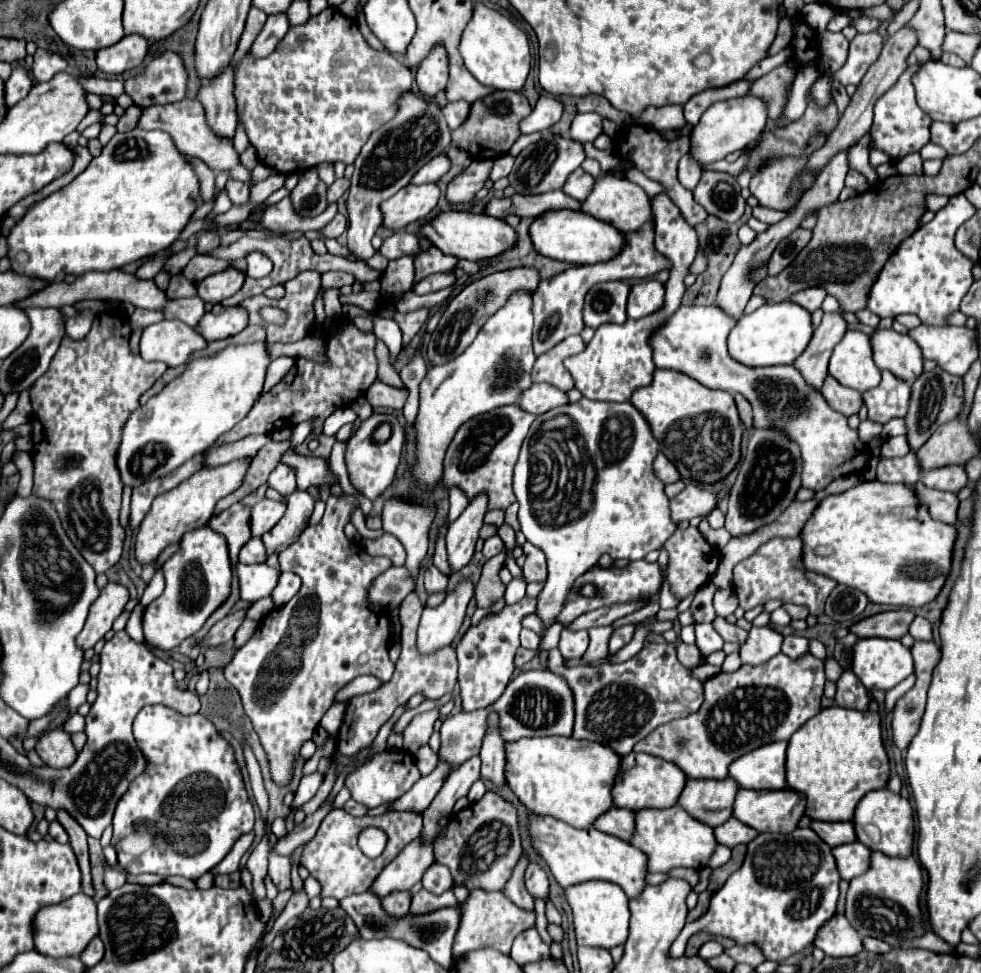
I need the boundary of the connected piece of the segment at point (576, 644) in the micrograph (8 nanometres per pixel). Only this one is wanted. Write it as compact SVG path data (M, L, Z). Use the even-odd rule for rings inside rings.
M564 629L560 635L558 649L564 659L578 659L588 649L588 631L568 631Z

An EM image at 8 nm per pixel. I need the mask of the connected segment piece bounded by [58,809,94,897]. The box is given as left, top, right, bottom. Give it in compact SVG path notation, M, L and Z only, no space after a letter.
M58 809L58 821L62 823L62 827L66 829L66 833L70 835L70 845L78 857L80 863L80 871L82 871L82 891L86 895L94 895L92 889L92 879L90 879L90 863L88 863L88 843L86 843L86 831L78 825L78 821L74 821L74 817L70 817L70 813L66 813L66 809Z

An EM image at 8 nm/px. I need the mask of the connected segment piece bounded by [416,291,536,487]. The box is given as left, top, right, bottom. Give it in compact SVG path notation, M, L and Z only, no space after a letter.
M534 291L512 293L510 301L506 301L506 305L502 305L502 309L498 309L498 313L494 313L494 317L490 317L490 321L486 321L486 325L480 329L478 337L474 339L474 343L468 345L468 349L462 355L458 355L454 361L432 367L426 373L424 381L420 383L420 409L418 409L418 417L416 417L416 431L418 431L416 477L422 485L432 487L442 477L444 451L446 451L448 443L452 441L456 429L464 421L468 421L480 413L492 411L496 407L516 403L520 393L530 387L530 383L532 383L530 371L536 361L536 357L532 353L532 295L534 295Z

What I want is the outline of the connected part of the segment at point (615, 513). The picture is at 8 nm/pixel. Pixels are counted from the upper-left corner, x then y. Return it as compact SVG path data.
M582 397L576 403L566 403L538 415L530 425L514 469L514 495L520 503L518 521L522 533L532 545L540 547L548 559L548 579L538 595L536 611L544 625L540 637L556 623L556 615L562 611L574 581L592 569L600 555L608 553L612 559L626 561L644 559L650 551L660 549L674 533L676 525L670 521L664 483L658 481L652 471L656 453L658 441L642 413L634 409L630 401L610 403Z

